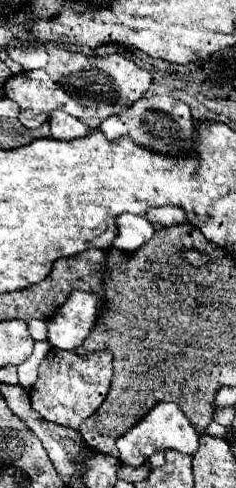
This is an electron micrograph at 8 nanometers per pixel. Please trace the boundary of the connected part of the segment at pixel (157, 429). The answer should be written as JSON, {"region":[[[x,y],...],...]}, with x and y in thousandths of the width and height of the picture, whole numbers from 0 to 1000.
{"region":[[[682,822],[665,826],[572,875],[555,875],[530,891],[496,900],[496,920],[504,920],[504,941],[513,949],[614,949],[648,924],[708,924],[708,920],[750,920],[767,928],[818,932],[835,924],[835,904],[843,887],[809,871],[809,863],[775,850],[758,830],[742,822]]]}

